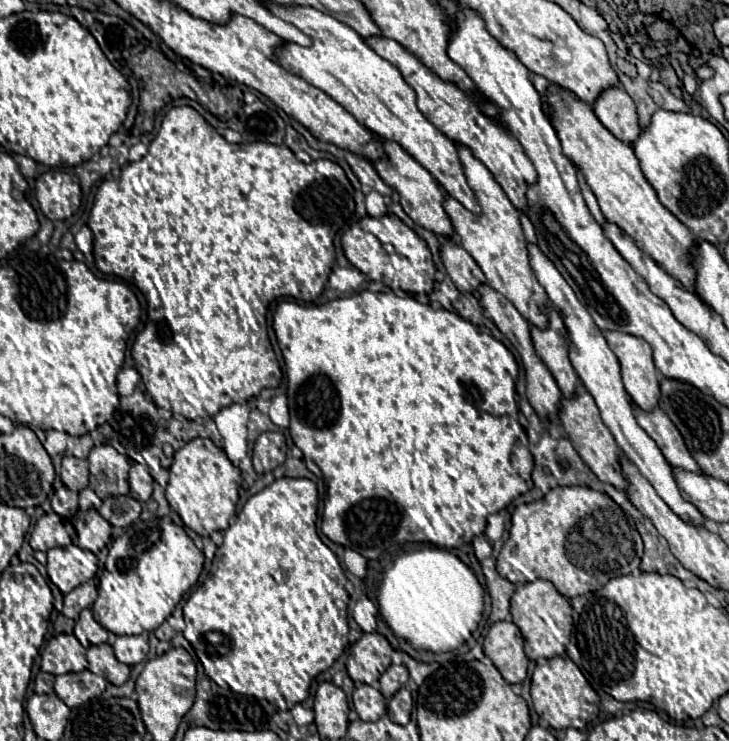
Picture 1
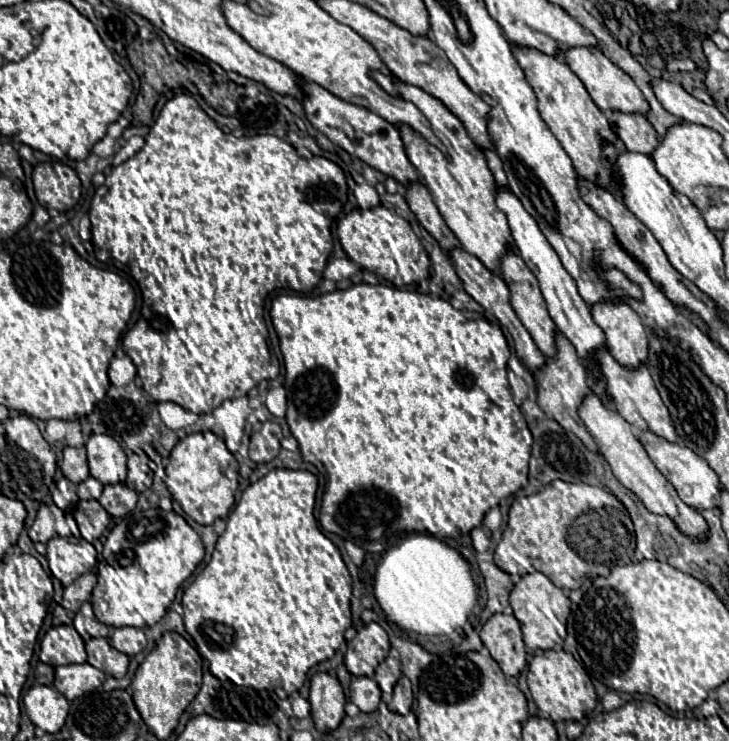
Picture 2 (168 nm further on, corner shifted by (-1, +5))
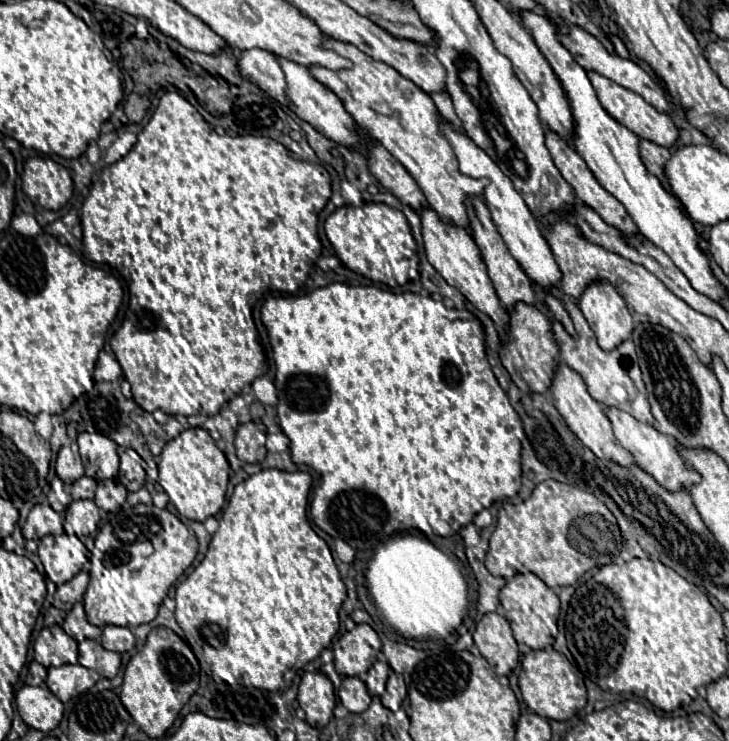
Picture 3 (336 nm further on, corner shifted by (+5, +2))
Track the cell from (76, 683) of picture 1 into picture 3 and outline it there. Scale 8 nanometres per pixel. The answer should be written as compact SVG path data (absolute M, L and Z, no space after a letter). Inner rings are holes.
M61 665L61 667L49 669L45 683L55 697L67 703L71 697L93 687L99 679L100 675L83 665Z

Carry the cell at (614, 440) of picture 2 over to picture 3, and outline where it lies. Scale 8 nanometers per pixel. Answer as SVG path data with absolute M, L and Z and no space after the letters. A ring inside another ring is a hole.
M561 363L557 367L557 373L555 373L555 379L553 379L553 385L549 389L551 397L553 397L553 405L557 407L557 411L561 413L561 417L565 419L567 427L583 441L585 447L589 447L599 459L605 459L605 461L611 461L611 463L617 463L619 467L625 467L625 469L631 469L633 465L637 465L635 457L623 449L619 445L619 441L615 439L613 435L613 427L611 427L611 421L609 417L605 415L603 411L603 405L597 403L589 393L587 393L587 387L581 379L579 373L575 373L573 369L569 369L565 363Z

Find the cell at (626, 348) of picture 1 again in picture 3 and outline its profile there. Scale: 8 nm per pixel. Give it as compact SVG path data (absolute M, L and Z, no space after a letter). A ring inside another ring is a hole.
M591 283L581 295L579 309L603 351L613 351L631 339L633 319L623 297L609 283Z

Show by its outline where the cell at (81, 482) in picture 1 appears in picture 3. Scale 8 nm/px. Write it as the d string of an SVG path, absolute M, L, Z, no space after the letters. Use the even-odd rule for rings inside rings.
M77 445L61 447L61 451L57 453L55 471L57 471L59 479L65 483L75 483L79 477L83 477L83 463L79 459Z

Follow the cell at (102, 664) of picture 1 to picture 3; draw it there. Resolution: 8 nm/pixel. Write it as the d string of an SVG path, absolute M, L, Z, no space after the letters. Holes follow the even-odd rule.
M85 639L79 643L79 663L105 679L113 679L121 667L121 655L103 649L99 641Z

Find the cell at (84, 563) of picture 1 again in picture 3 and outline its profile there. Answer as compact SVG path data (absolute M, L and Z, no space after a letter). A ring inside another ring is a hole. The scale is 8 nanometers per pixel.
M67 535L43 537L39 541L39 557L47 577L55 585L61 585L75 577L87 563L87 551L77 551L75 543Z

